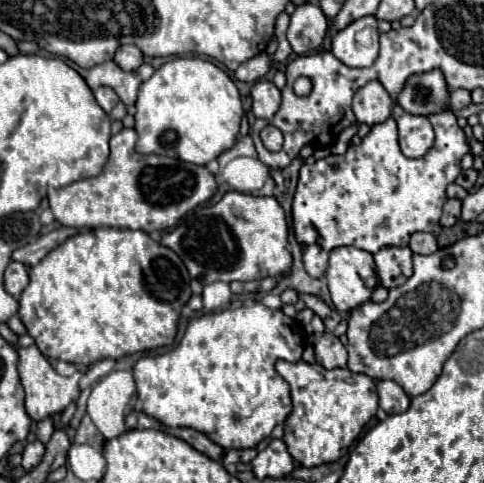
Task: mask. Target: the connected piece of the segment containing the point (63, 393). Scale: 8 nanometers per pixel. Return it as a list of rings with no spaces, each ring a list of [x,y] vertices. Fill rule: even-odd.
[[[28,346],[28,348],[18,348],[20,354],[20,362],[18,362],[18,372],[22,378],[22,386],[26,390],[26,410],[30,414],[32,420],[42,420],[46,416],[58,414],[62,412],[70,402],[78,400],[80,394],[80,378],[82,372],[76,372],[74,376],[60,376],[54,372],[54,368],[48,364],[48,360],[40,354],[40,350],[36,346]]]

